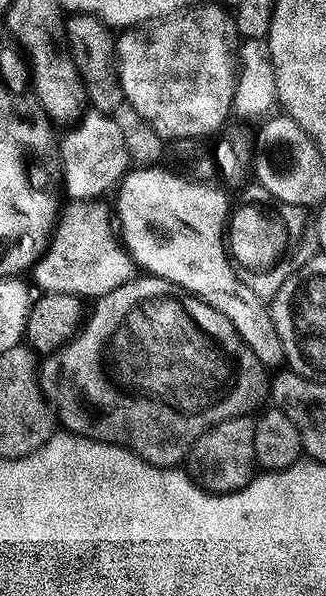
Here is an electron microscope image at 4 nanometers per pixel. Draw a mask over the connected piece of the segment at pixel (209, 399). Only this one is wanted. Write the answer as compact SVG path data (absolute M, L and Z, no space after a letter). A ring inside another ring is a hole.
M133 277L128 283L123 283L117 289L98 296L94 300L95 308L90 308L89 314L82 320L81 326L57 351L52 351L38 364L37 380L38 388L47 402L48 408L53 412L64 432L80 435L86 439L94 439L96 443L116 443L119 447L125 447L132 451L139 459L145 460L154 467L166 467L175 469L179 463L188 458L192 445L199 440L200 435L217 425L221 421L231 419L235 415L245 415L254 412L258 405L269 391L269 375L265 370L262 361L241 341L237 329L217 309L210 307L205 301L201 301L196 295L181 293L178 287L164 279L154 277Z

